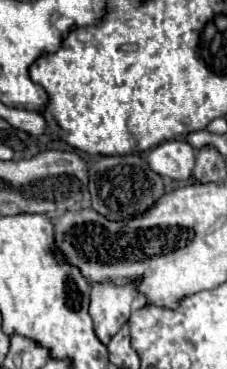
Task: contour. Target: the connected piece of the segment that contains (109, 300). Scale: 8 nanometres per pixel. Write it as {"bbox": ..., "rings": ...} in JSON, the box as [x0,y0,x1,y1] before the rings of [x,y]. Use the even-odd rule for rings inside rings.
{"bbox":[90,282,138,345],"rings":[[[94,282],[90,290],[90,318],[94,320],[94,331],[105,345],[115,334],[115,329],[128,322],[132,302],[138,298],[138,282],[116,286],[114,282]]]}

